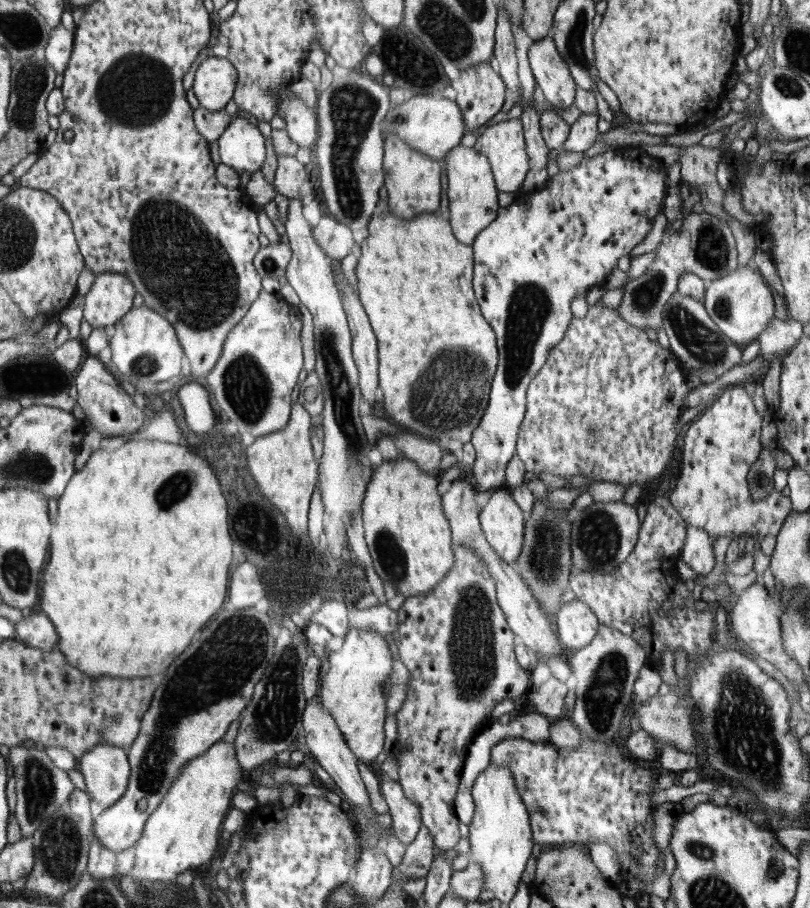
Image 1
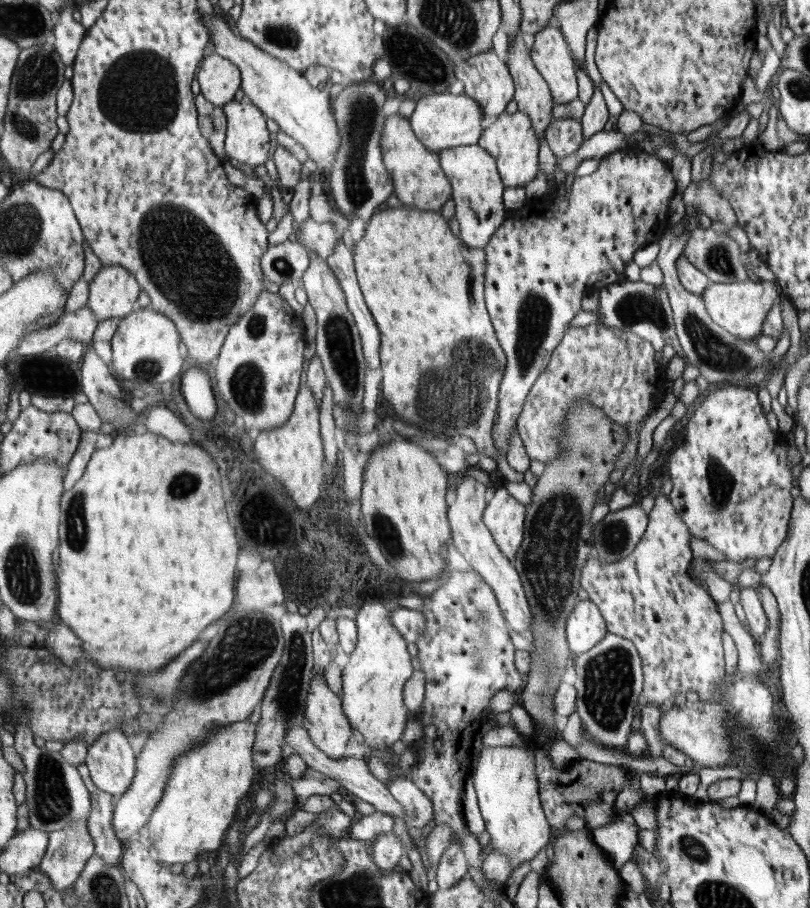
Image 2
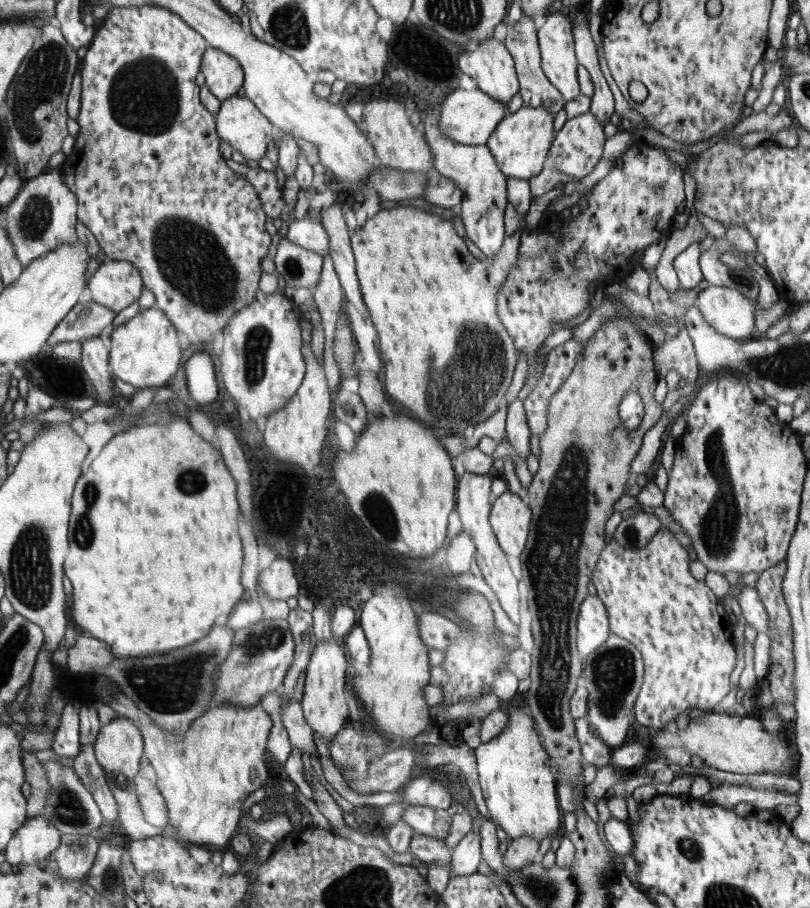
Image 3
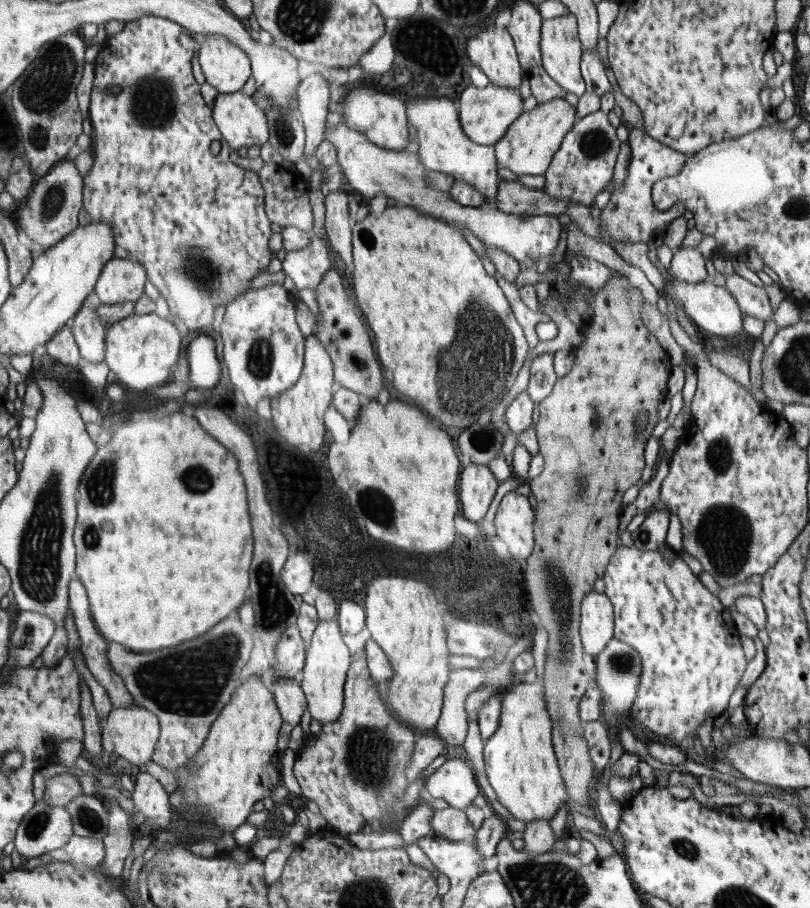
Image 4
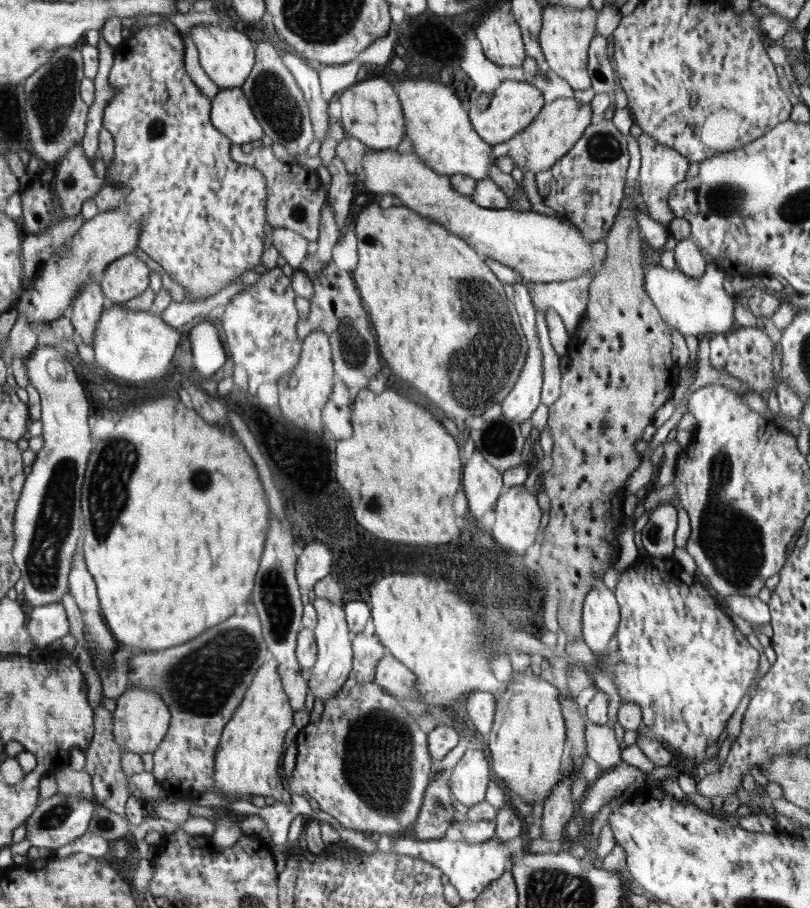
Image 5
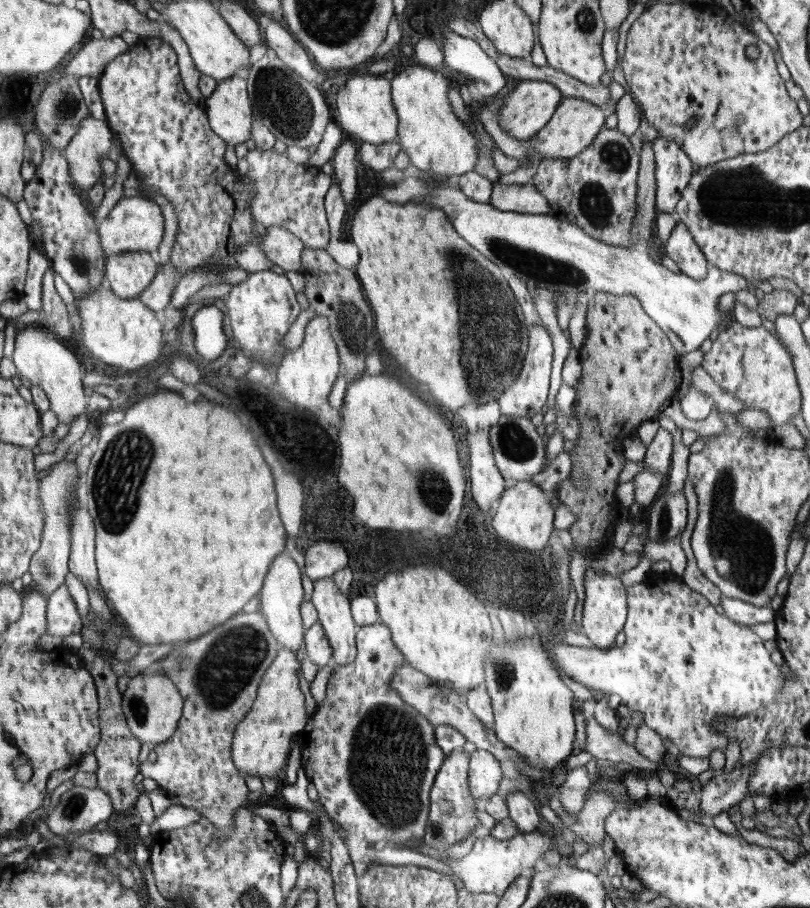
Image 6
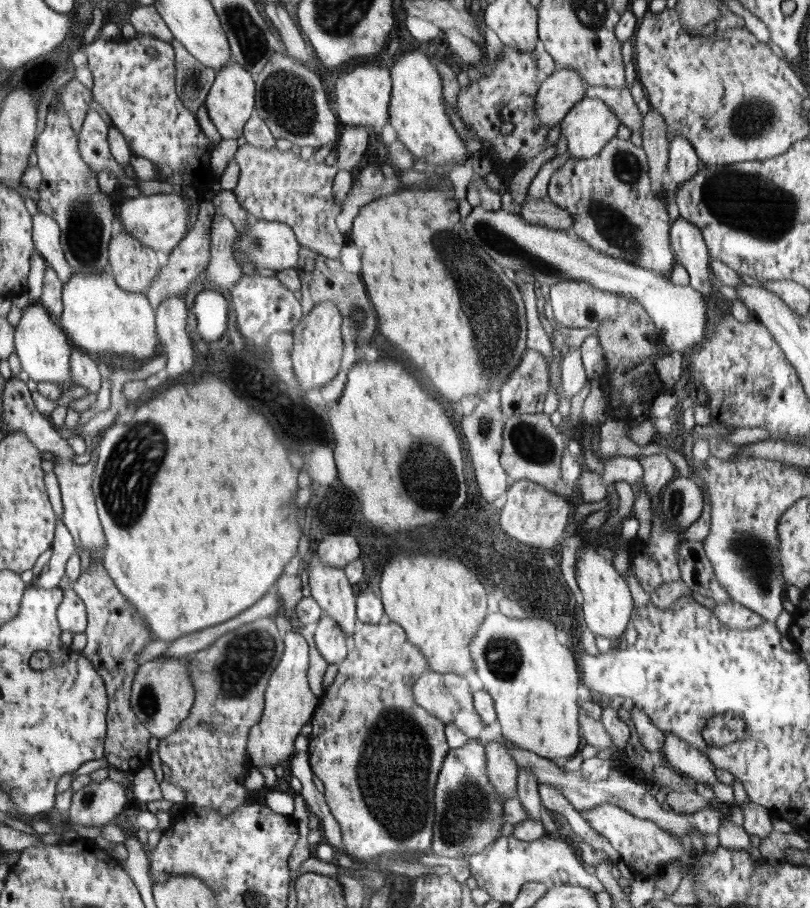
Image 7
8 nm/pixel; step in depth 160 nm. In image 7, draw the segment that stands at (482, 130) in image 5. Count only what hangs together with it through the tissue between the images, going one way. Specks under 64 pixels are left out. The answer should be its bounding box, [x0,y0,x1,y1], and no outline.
[535,67,587,128]

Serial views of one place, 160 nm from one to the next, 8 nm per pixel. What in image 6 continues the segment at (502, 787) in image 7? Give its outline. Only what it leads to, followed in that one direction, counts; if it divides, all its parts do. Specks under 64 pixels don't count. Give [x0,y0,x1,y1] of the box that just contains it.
[468,748,502,800]

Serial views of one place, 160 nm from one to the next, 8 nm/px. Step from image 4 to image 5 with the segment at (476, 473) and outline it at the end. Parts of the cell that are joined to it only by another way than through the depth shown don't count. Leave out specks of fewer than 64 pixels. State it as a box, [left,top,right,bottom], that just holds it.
[462,452,504,518]

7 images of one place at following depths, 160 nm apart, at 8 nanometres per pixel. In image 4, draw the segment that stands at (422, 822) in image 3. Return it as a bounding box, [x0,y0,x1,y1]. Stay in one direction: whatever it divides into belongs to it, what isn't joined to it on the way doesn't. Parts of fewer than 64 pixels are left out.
[430,807,477,841]

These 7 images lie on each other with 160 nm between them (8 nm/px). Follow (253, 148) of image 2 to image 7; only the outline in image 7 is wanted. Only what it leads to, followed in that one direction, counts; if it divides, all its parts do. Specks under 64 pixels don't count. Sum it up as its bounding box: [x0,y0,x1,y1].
[205,62,255,140]

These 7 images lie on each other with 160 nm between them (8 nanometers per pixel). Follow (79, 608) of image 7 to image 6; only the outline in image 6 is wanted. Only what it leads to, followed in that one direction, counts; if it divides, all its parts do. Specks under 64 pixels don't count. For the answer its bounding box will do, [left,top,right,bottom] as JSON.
[48,584,85,636]

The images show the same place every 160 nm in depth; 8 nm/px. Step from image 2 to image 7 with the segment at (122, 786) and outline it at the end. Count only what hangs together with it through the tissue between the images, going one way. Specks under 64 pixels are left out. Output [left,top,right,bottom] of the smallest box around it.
[130,655,196,740]

